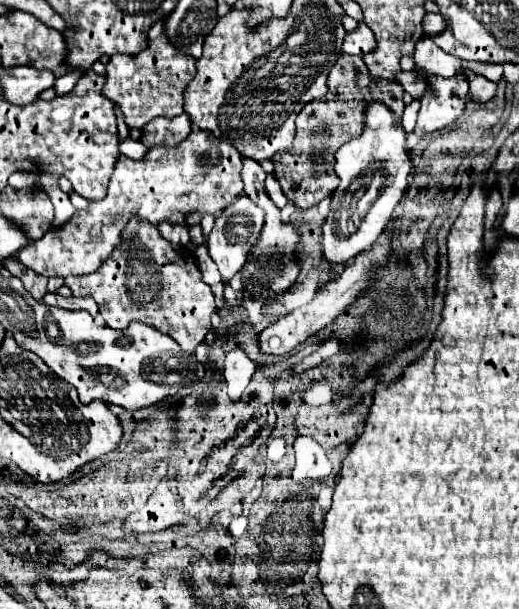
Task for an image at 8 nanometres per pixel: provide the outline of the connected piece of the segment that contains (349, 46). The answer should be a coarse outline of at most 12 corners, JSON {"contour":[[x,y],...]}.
{"contour":[[365,22],[345,34],[343,54],[365,56],[375,36]]}

